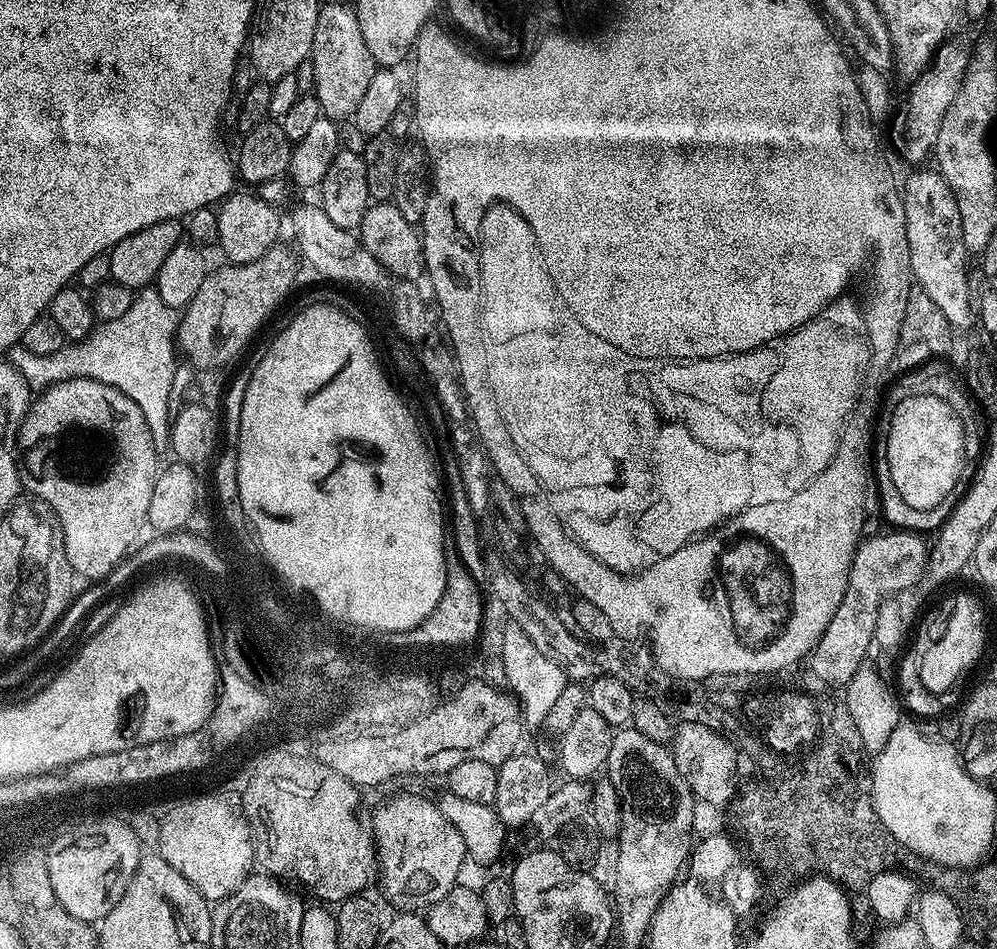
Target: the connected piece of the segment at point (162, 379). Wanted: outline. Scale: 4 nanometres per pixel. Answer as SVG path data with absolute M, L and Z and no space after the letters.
M149 286L133 299L130 310L122 318L103 321L86 340L65 343L62 350L54 354L30 354L22 346L8 353L7 359L26 378L29 388L43 390L60 382L78 378L90 378L106 382L126 394L142 410L146 426L150 426L150 438L154 438L157 453L169 451L172 439L173 416L169 409L170 386L178 377L176 352L178 356L178 329L181 313L166 306L155 287Z

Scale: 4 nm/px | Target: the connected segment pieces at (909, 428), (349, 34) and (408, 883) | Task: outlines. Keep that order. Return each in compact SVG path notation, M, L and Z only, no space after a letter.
M913 396L894 407L886 427L886 462L890 466L890 482L898 490L898 498L914 510L929 512L942 498L957 491L956 483L964 472L966 461L965 433L962 422L942 398Z
M325 3L321 7L310 59L314 66L314 95L321 113L337 122L352 118L378 65L362 39L362 26L358 26L355 11L349 5L347 8L344 4Z
M396 796L389 804L384 804L380 808L380 813L376 816L376 828L374 827L374 839L377 844L378 851L378 872L384 876L384 892L397 904L397 909L400 910L427 910L432 905L437 904L442 898L446 898L446 894L451 888L457 887L460 876L460 867L466 864L465 848L463 844L462 834L442 816L442 810L439 803L427 800L424 796Z

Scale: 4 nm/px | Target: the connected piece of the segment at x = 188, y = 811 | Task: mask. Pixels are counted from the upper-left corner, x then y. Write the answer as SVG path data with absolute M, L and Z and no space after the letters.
M224 790L215 796L214 793L208 792L205 796L188 796L182 802L182 806L167 822L160 822L160 847L158 854L204 895L204 899L209 902L219 902L224 900L246 878L253 875L254 872L254 853L252 851L252 831L248 825L248 819L244 817L244 805L240 803L235 795L229 794Z

